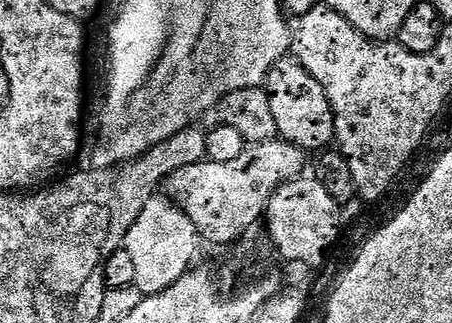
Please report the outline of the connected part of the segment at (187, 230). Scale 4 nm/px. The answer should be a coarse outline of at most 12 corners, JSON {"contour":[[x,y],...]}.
{"contour":[[156,195],[124,248],[136,285],[163,293],[204,240],[182,206]]}

